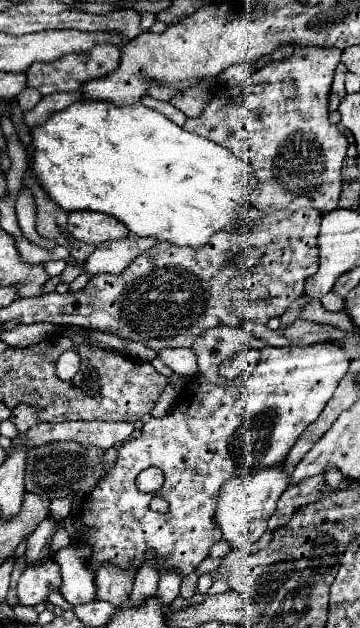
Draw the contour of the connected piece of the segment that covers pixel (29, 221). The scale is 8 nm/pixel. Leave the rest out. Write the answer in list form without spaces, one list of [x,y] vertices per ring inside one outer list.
[[[20,191],[18,199],[16,199],[16,217],[18,217],[18,223],[20,223],[22,235],[30,243],[34,243],[36,247],[44,247],[44,249],[54,249],[56,247],[56,243],[52,243],[50,239],[38,237],[38,233],[34,229],[34,201],[32,201],[28,191]]]

